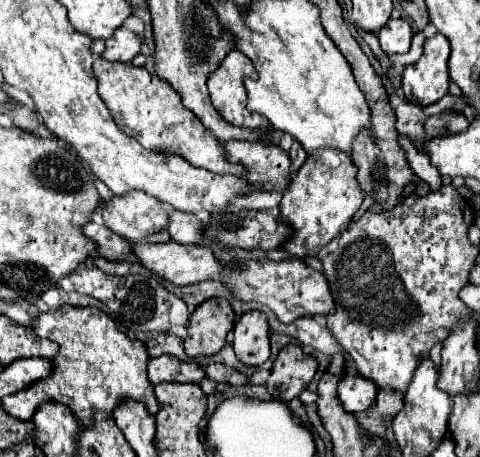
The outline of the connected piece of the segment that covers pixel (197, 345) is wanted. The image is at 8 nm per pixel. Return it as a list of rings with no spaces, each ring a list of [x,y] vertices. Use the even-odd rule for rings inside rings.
[[[208,299],[190,315],[188,337],[184,349],[188,357],[214,355],[224,343],[234,325],[234,311],[226,299]]]

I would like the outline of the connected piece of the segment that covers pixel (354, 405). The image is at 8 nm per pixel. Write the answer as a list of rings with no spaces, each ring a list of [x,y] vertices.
[[[348,375],[340,381],[338,393],[346,411],[360,413],[374,403],[378,395],[378,387],[370,379],[364,379],[360,375]]]

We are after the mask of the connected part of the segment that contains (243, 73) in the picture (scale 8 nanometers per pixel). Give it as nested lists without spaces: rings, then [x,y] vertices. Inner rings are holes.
[[[230,51],[226,55],[226,59],[220,63],[220,67],[216,67],[216,71],[212,71],[212,75],[208,77],[208,91],[210,91],[210,97],[212,97],[212,105],[218,109],[218,113],[232,125],[238,125],[238,127],[248,127],[248,129],[266,129],[270,133],[270,139],[274,145],[278,145],[282,133],[280,131],[274,131],[268,123],[268,119],[264,119],[262,115],[256,115],[252,111],[246,109],[246,89],[244,89],[244,77],[256,77],[256,71],[252,67],[252,61],[240,53],[240,51]]]

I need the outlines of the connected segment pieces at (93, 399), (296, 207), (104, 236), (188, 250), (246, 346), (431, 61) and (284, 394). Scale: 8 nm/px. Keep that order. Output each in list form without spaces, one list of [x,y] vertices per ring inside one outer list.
[[[62,305],[58,311],[42,313],[32,329],[36,335],[56,341],[60,345],[60,353],[54,359],[54,373],[48,379],[2,399],[4,409],[12,417],[30,421],[44,401],[68,405],[76,419],[86,427],[94,425],[94,413],[112,413],[124,399],[144,403],[152,415],[160,411],[160,403],[154,399],[154,385],[148,383],[146,375],[150,359],[146,345],[118,331],[114,321],[98,307]]]
[[[314,151],[290,181],[280,201],[280,217],[284,217],[292,229],[290,239],[286,239],[280,249],[298,259],[316,256],[324,245],[342,233],[342,227],[360,209],[362,199],[364,195],[356,181],[356,165],[352,159],[342,151]]]
[[[90,221],[90,223],[84,225],[82,231],[88,239],[92,239],[96,243],[98,253],[104,255],[110,261],[124,261],[132,253],[134,243],[130,243],[126,239],[120,239],[120,235],[108,231],[108,227],[104,227],[104,225],[98,225],[98,223]]]
[[[158,243],[158,245],[134,245],[134,255],[140,259],[140,263],[164,277],[166,281],[174,283],[174,285],[192,285],[192,283],[200,283],[204,279],[212,279],[214,275],[218,275],[222,271],[222,265],[218,263],[218,259],[212,255],[208,245],[180,245],[180,243]]]
[[[248,311],[234,325],[234,351],[246,365],[262,365],[270,357],[270,327],[266,313]]]
[[[436,33],[426,39],[424,53],[414,65],[406,65],[402,75],[402,89],[406,101],[418,103],[420,107],[440,101],[448,93],[450,43],[444,35]]]
[[[286,345],[274,361],[266,389],[274,399],[292,401],[308,387],[316,369],[316,359],[304,355],[300,345]]]

